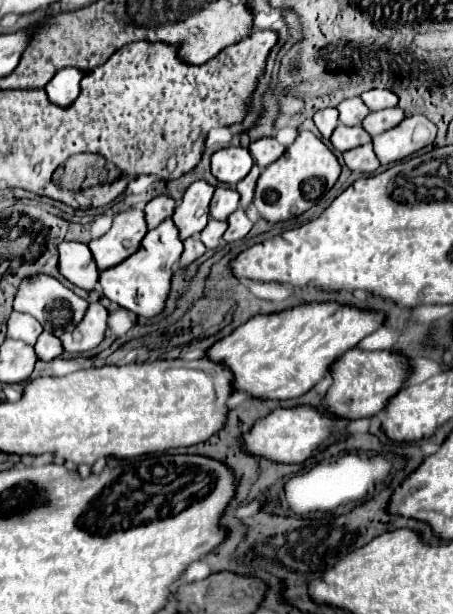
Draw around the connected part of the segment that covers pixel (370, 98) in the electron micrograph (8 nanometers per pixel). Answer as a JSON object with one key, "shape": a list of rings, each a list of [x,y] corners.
{"shape":[[[371,89],[371,91],[363,93],[361,99],[371,111],[397,107],[397,95],[393,91],[389,91],[389,89]]]}

